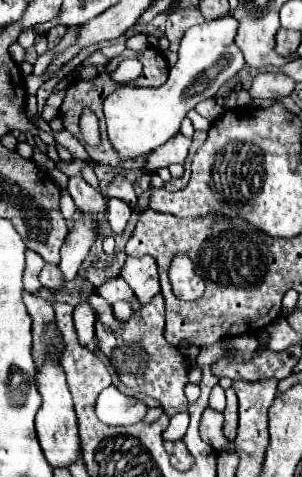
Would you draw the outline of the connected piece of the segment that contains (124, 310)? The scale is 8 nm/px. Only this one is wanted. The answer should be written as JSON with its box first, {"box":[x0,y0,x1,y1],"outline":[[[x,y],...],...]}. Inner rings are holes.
{"box":[112,301,132,323],"outline":[[[118,301],[118,303],[114,303],[114,305],[112,305],[112,309],[114,309],[116,319],[120,319],[122,323],[124,323],[124,321],[128,321],[128,319],[130,319],[130,315],[132,315],[132,309],[130,309],[130,305],[128,305],[126,301]]]}

